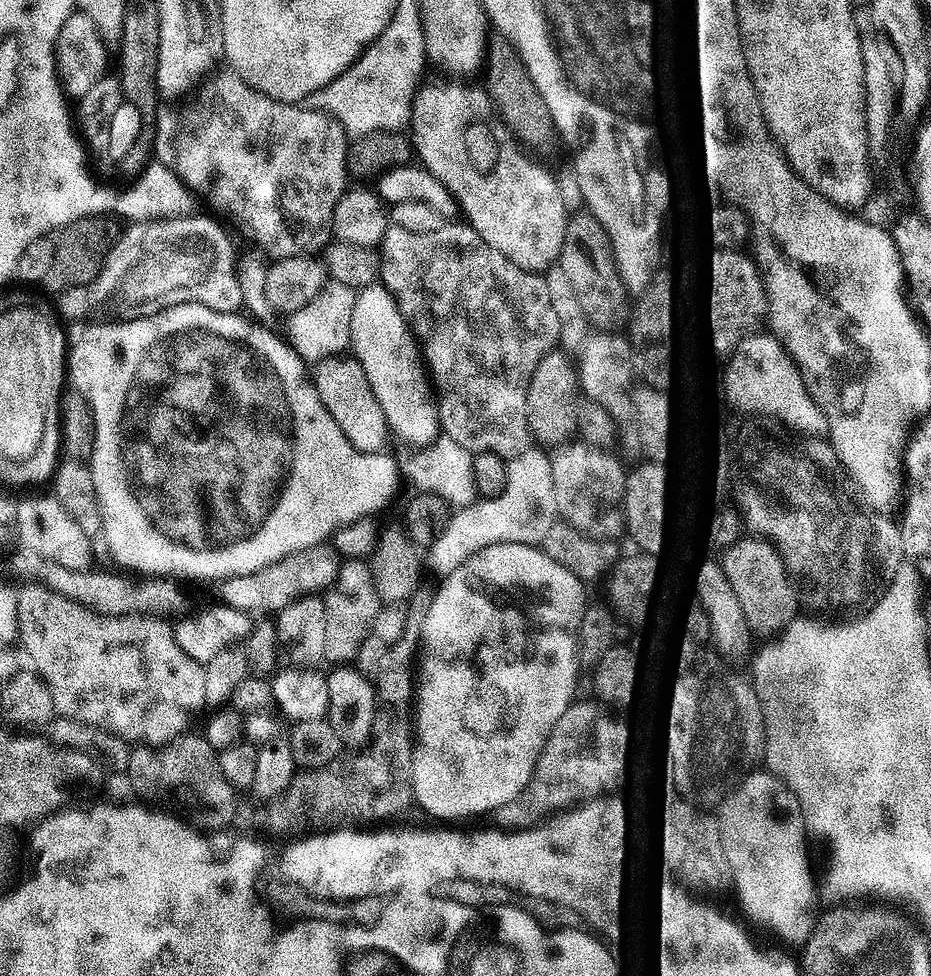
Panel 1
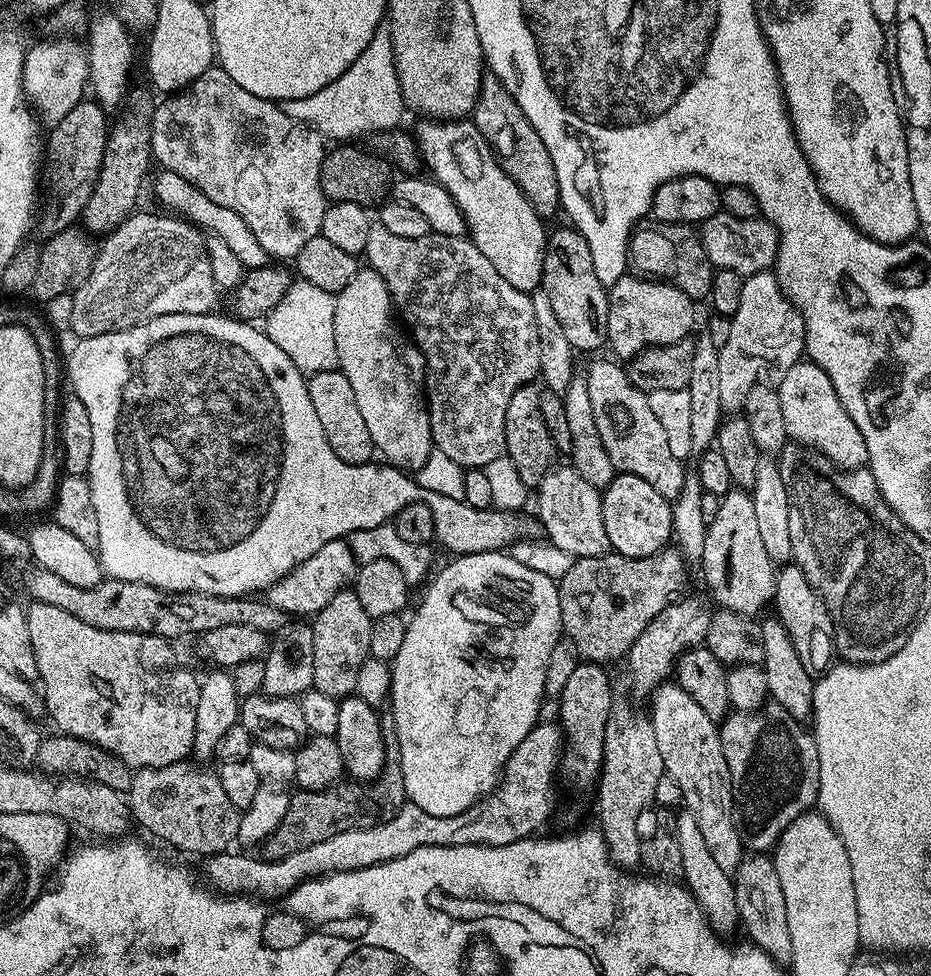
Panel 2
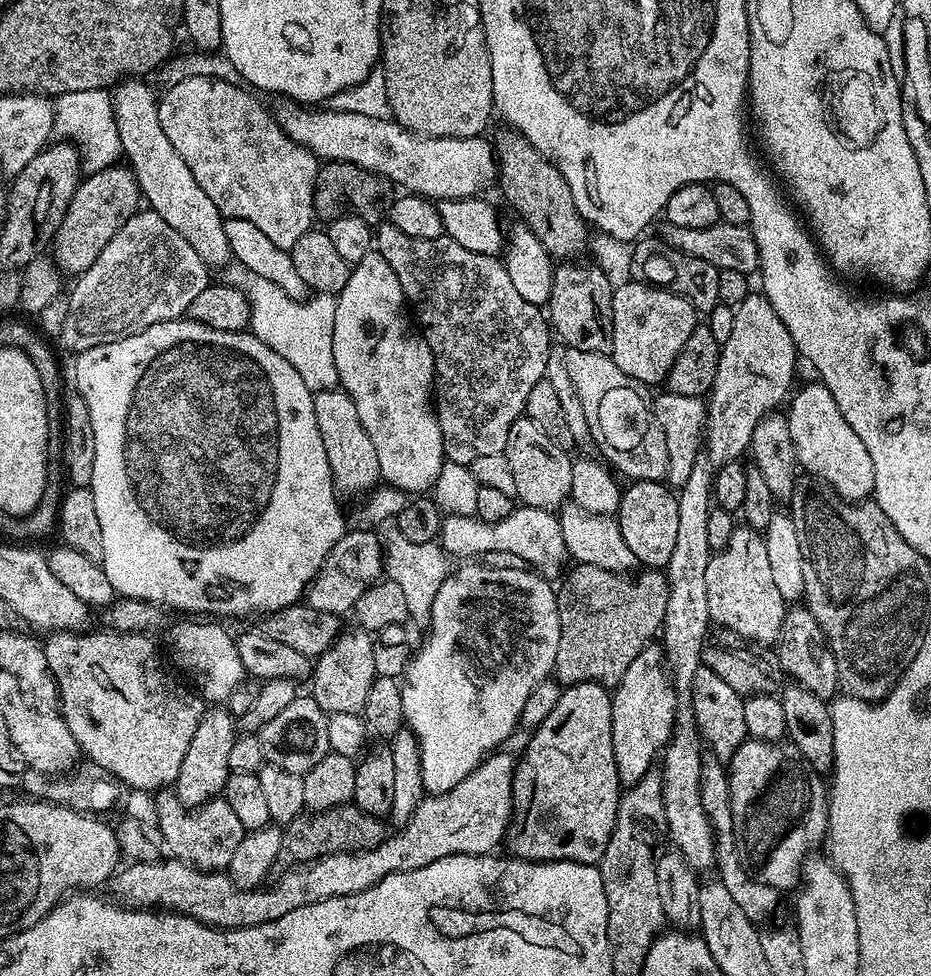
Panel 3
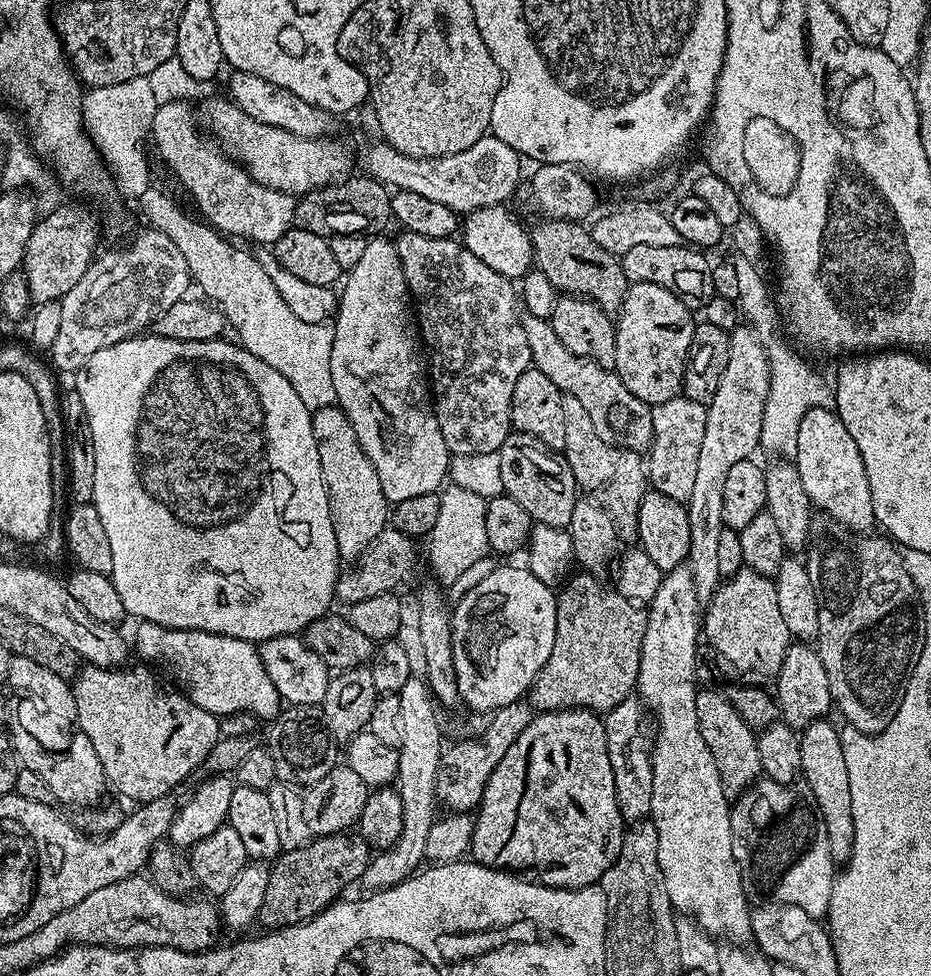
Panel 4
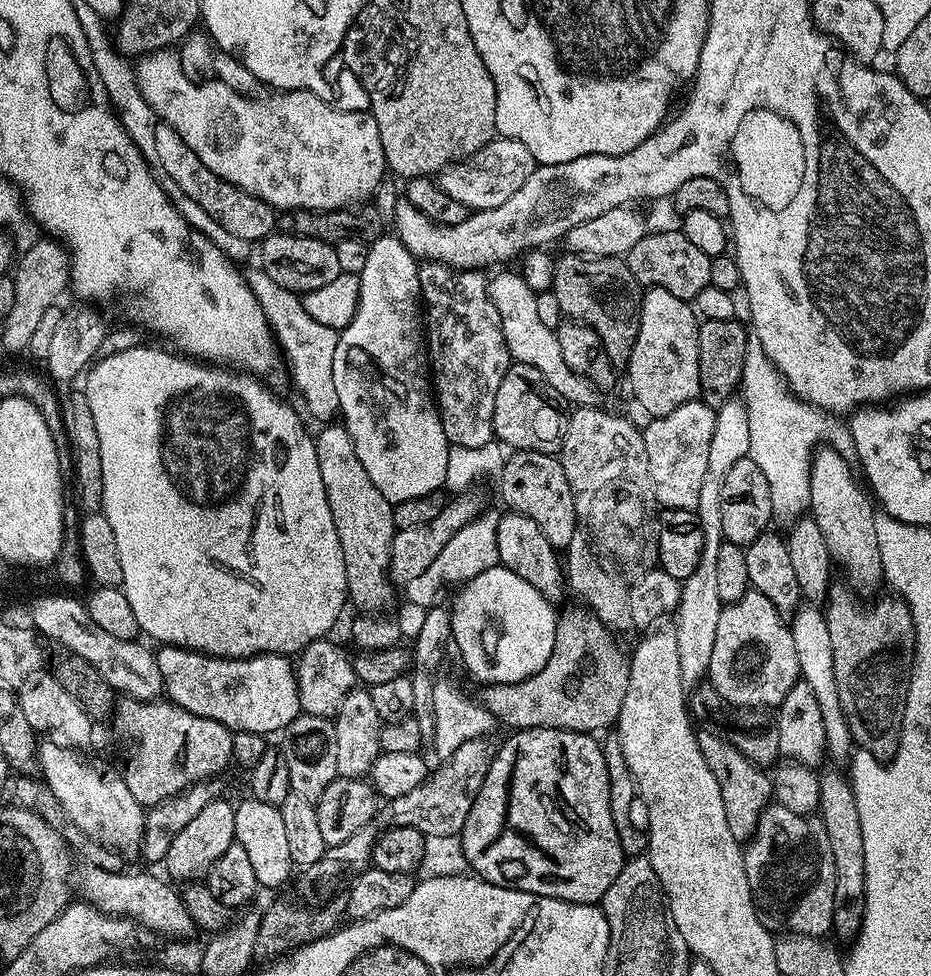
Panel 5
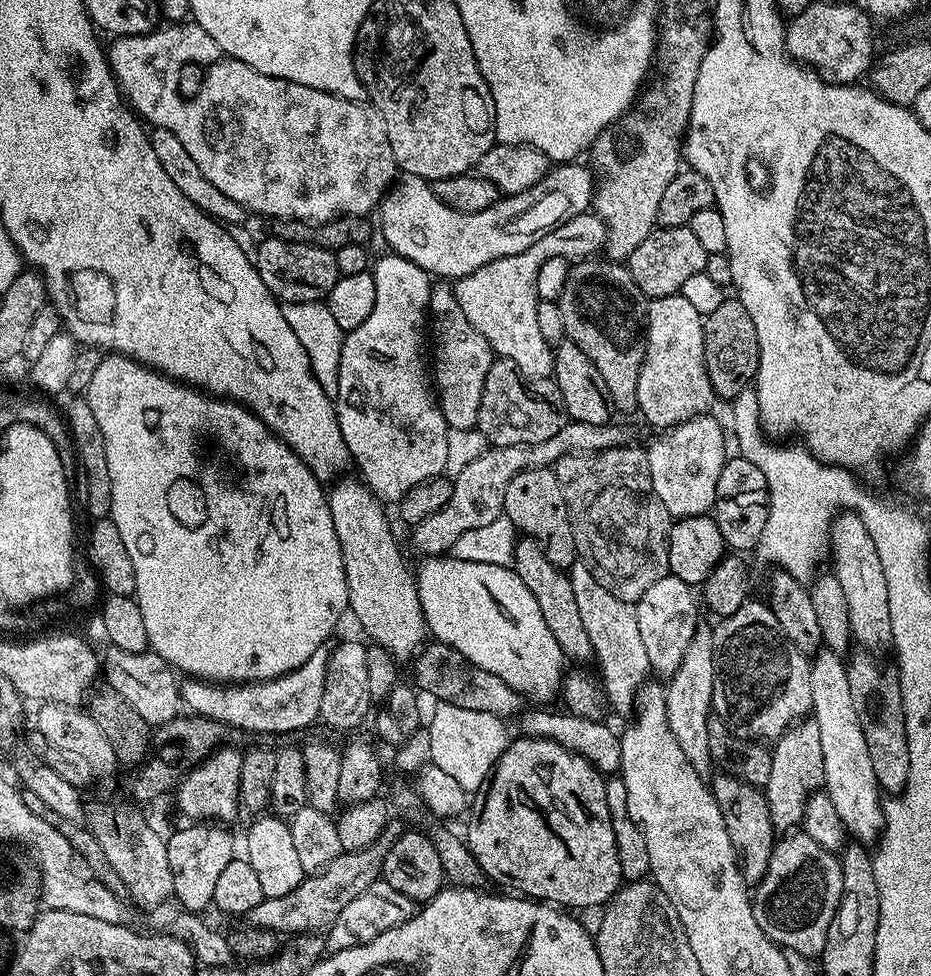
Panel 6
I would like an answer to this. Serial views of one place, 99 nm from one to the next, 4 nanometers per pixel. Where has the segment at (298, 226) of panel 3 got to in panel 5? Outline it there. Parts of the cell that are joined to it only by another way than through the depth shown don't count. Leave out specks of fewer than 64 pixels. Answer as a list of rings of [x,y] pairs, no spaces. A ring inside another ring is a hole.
[[[157,123],[154,133],[155,149],[158,150],[159,161],[162,162],[166,174],[170,174],[183,193],[194,198],[223,229],[230,230],[235,237],[251,242],[260,242],[274,232],[278,224],[277,209],[254,198],[254,194],[246,194],[246,190],[218,178],[214,170],[206,170],[206,166],[202,166],[202,158],[198,158],[198,154],[194,154],[194,150],[186,146],[183,136],[179,136],[169,124]]]

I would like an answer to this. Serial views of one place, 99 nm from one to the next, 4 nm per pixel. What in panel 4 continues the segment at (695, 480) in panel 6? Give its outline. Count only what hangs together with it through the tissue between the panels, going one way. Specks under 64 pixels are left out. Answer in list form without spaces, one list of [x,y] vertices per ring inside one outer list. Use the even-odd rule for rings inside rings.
[[[683,394],[652,408],[652,447],[646,456],[646,467],[651,487],[666,494],[666,498],[686,502],[694,490],[702,434],[706,434],[707,413],[705,405]]]

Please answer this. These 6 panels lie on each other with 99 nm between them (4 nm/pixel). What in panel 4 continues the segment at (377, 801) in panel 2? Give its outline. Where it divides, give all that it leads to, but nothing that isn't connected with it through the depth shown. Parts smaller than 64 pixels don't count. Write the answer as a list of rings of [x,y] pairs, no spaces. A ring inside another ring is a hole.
[[[359,834],[318,836],[300,849],[281,851],[271,861],[259,923],[268,930],[298,924],[323,912],[351,880],[359,881],[370,859],[368,843]]]

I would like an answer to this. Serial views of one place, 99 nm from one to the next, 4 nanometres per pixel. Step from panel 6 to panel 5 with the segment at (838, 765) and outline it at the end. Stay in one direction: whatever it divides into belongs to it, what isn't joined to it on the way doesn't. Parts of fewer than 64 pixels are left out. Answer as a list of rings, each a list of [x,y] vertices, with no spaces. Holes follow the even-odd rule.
[[[800,606],[790,620],[794,650],[798,650],[798,666],[803,683],[814,690],[818,706],[822,706],[822,722],[826,726],[826,752],[836,760],[847,761],[854,751],[854,741],[848,729],[848,719],[838,698],[838,682],[834,682],[834,649],[830,647],[830,630],[823,611],[816,606]]]

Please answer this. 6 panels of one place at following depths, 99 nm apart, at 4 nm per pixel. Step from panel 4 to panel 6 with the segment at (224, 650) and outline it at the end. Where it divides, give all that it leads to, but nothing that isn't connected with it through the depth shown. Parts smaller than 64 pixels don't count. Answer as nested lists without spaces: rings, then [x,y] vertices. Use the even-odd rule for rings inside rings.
[[[328,644],[318,646],[318,650],[310,654],[305,664],[273,680],[232,682],[225,686],[220,682],[188,678],[180,685],[180,698],[183,707],[191,715],[219,720],[232,730],[242,728],[246,732],[298,732],[320,720],[322,690],[326,684],[330,657],[332,648]]]

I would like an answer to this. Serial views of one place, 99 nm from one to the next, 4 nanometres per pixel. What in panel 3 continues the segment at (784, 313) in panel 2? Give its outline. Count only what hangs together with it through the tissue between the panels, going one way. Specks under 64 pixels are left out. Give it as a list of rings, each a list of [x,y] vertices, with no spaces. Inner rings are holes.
[[[750,294],[741,304],[735,305],[734,327],[730,338],[726,338],[726,342],[720,346],[718,370],[714,374],[712,390],[706,400],[706,459],[709,464],[731,464],[739,461],[739,456],[751,449],[754,426],[758,426],[763,416],[779,409],[793,391],[792,375],[796,372],[796,364],[798,365],[798,353],[790,338],[790,330],[786,330],[782,318],[774,314],[774,306],[770,306],[763,294]]]

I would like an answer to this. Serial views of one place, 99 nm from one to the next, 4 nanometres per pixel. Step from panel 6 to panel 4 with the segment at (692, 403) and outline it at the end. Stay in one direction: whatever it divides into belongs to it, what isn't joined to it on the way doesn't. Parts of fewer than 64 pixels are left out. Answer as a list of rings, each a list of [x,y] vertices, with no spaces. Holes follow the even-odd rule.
[[[642,282],[629,287],[624,305],[621,306],[615,317],[616,325],[616,367],[614,371],[618,378],[634,398],[642,398],[650,406],[670,402],[676,396],[681,395],[684,386],[684,371],[688,365],[690,346],[694,338],[694,330],[697,321],[692,320],[693,309],[685,306],[682,301],[670,290],[662,286],[654,286],[650,282]]]

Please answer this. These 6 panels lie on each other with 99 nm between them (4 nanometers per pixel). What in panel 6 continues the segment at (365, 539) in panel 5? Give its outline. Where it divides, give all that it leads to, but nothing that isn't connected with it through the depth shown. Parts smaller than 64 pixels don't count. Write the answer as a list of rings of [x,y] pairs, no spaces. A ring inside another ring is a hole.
[[[348,478],[337,479],[326,495],[334,518],[334,534],[340,543],[342,566],[346,570],[350,616],[360,623],[361,630],[375,647],[387,650],[397,662],[411,661],[426,640],[416,577],[396,545],[396,536],[388,525],[380,497],[372,493],[363,479],[344,479]]]

